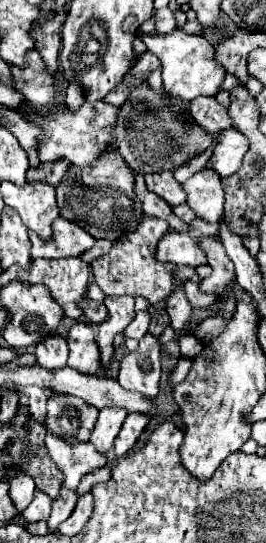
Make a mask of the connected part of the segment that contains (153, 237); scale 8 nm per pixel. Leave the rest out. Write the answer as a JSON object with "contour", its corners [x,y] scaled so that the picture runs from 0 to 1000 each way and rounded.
{"contour":[[[545,398],[523,409],[508,427],[462,435],[447,446],[425,449],[402,471],[342,483],[350,512],[372,523],[372,530],[402,545],[455,545],[455,541],[538,545],[553,549],[568,564],[583,564],[590,556],[620,556],[658,530],[658,494],[665,490],[643,490],[643,483],[635,486],[598,483],[583,475],[583,453],[598,449],[598,438],[613,438],[613,431],[628,427],[635,427],[635,413],[620,405]]]}

